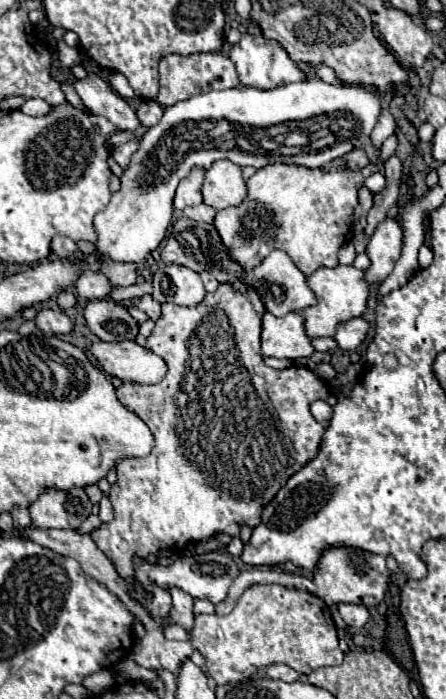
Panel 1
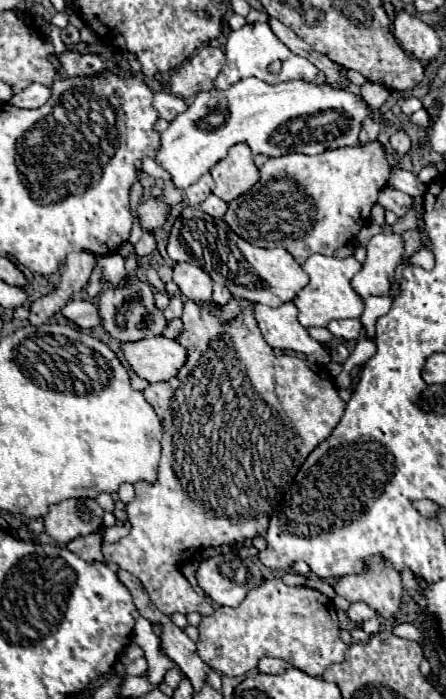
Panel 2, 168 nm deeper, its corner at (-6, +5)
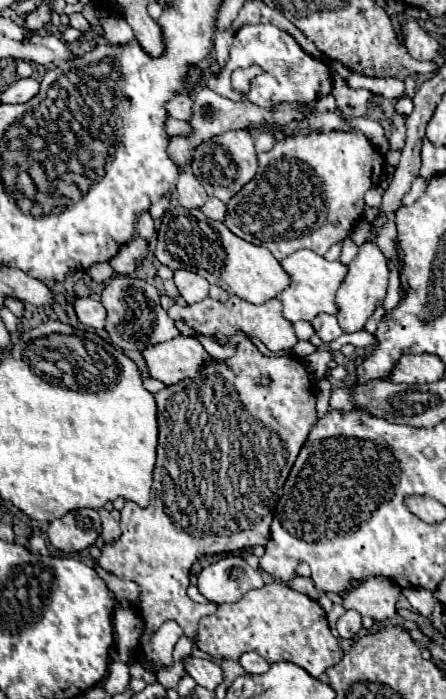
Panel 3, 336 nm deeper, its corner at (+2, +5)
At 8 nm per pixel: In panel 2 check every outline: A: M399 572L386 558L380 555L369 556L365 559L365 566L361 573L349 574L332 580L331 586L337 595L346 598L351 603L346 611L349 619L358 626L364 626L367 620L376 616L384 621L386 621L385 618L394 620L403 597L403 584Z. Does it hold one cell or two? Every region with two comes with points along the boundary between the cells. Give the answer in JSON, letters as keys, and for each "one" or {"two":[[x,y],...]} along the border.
{"A":{"two":[[351,603],[354,601],[367,603],[378,615]]}}

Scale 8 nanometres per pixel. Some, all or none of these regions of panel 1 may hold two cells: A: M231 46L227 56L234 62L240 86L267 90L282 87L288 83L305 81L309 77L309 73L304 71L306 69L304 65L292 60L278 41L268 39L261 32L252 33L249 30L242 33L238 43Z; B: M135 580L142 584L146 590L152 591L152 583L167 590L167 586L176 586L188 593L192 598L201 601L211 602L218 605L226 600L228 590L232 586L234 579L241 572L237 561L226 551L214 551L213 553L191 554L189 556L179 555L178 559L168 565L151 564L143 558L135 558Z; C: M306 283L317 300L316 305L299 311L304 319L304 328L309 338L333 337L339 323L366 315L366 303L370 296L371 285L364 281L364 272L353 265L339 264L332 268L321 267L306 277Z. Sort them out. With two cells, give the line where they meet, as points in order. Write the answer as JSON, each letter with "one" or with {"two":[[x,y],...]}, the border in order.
{"A":"one","B":"one","C":"one"}

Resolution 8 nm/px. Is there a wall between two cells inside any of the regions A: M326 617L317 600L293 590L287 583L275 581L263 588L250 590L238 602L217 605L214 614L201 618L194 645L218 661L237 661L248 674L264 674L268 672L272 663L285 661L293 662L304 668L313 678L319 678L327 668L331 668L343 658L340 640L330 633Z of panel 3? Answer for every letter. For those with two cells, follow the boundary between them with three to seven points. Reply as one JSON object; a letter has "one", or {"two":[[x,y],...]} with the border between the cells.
{"A":{"two":[[237,661],[246,651],[255,651],[271,664]]}}

